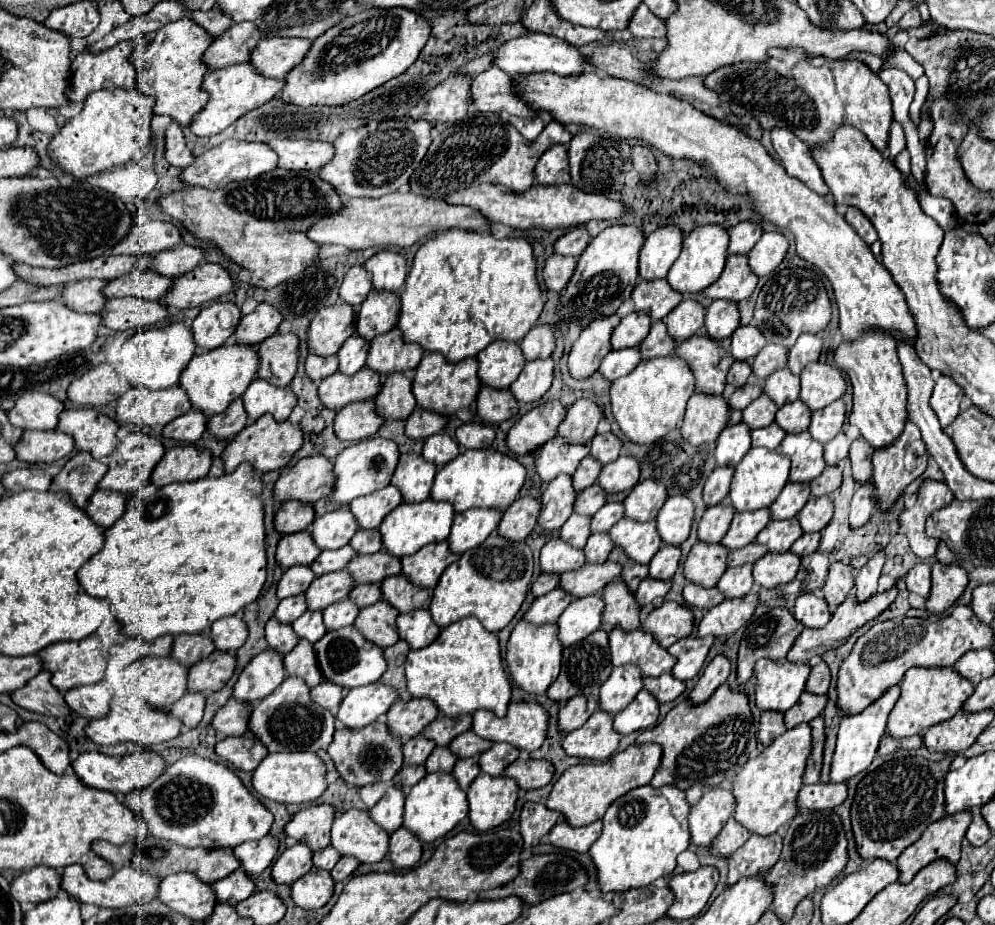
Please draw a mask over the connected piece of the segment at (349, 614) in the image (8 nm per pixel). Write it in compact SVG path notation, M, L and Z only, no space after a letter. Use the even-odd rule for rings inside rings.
M341 599L333 605L329 605L325 611L323 611L323 617L325 617L325 625L329 631L333 629L339 629L339 627L345 627L345 625L353 625L353 621L357 619L357 613L359 613L359 607L353 603L353 599Z

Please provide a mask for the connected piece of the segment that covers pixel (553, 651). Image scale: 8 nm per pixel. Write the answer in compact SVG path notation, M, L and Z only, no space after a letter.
M521 619L509 637L507 643L507 667L513 681L527 693L545 693L547 687L557 679L561 667L563 645L557 637L557 623L533 625Z

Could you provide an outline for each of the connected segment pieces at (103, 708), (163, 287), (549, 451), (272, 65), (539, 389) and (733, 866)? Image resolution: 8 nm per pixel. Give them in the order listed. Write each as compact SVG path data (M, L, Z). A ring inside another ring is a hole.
M107 681L95 685L73 687L65 693L67 705L81 717L101 719L109 713L109 703L113 699L113 687Z
M129 271L113 281L109 281L103 289L105 297L139 297L147 301L161 299L171 287L173 279L161 277L153 271Z
M555 437L553 441L547 441L539 451L535 451L535 469L539 477L549 483L557 475L573 475L577 469L577 463L581 463L583 457L589 455L587 445L569 445L567 441L561 441L561 437Z
M261 39L251 51L249 63L263 77L283 79L305 57L309 43L305 39Z
M537 359L529 361L517 381L509 387L511 393L521 403L539 401L553 381L553 359Z
M777 833L767 837L751 835L747 843L729 857L727 885L735 885L743 877L765 875L777 863L781 847L783 847L783 841Z

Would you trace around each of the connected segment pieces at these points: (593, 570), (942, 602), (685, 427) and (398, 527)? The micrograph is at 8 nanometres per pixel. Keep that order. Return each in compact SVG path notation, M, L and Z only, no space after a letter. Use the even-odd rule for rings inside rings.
M605 561L601 565L585 563L577 571L563 573L559 587L575 597L585 597L585 595L599 593L607 583L611 583L619 575L621 575L619 563L613 563L613 561Z
M933 565L933 575L931 575L931 593L927 597L925 609L931 613L943 613L949 609L965 591L967 587L967 571L961 565Z
M695 393L687 403L681 433L691 445L715 441L721 429L727 427L729 415L729 403L721 395L709 397L703 393Z
M425 499L421 503L401 503L397 509L393 509L381 523L379 531L383 535L383 547L397 557L405 557L405 555L413 555L417 553L421 547L425 547L427 543L437 543L437 541L445 541L449 537L451 531L451 523L453 523L453 505L445 503L445 501L433 501L433 499Z

